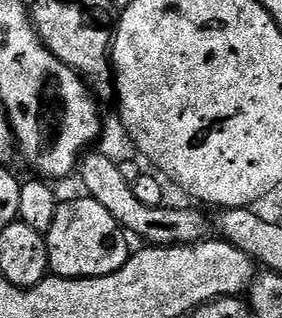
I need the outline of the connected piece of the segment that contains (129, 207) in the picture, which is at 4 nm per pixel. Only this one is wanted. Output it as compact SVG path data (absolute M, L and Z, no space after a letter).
M92 150L81 159L78 165L78 177L84 183L84 188L91 199L102 202L110 214L119 222L125 233L133 237L141 236L144 242L152 246L175 246L187 244L189 246L205 239L208 224L204 221L204 216L200 212L195 212L192 208L171 208L165 206L155 208L146 206L138 198L134 198L134 190L126 179L122 178L118 163L111 160L104 152Z

